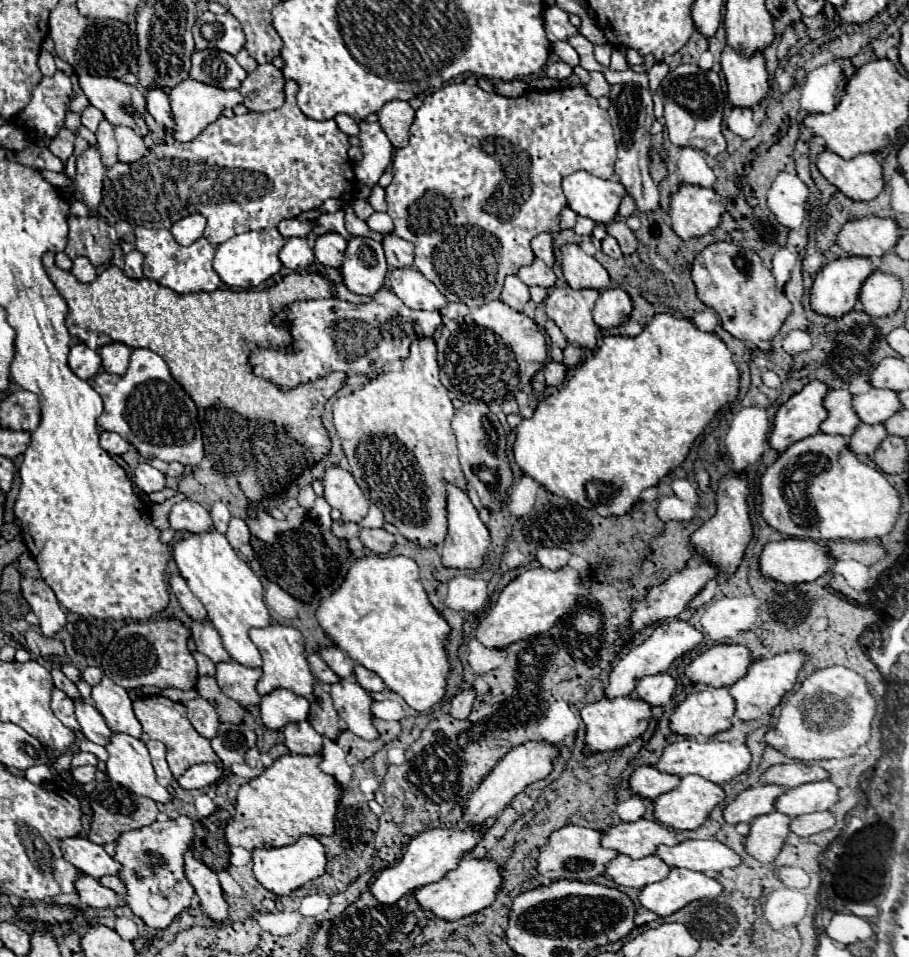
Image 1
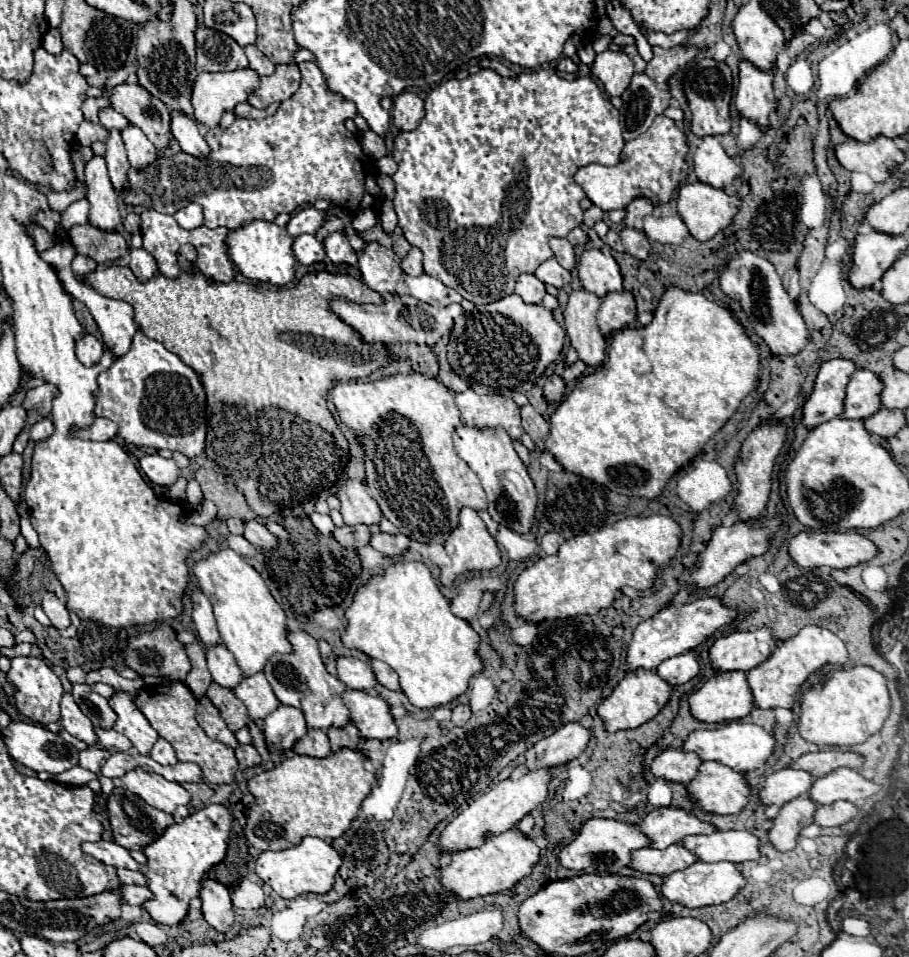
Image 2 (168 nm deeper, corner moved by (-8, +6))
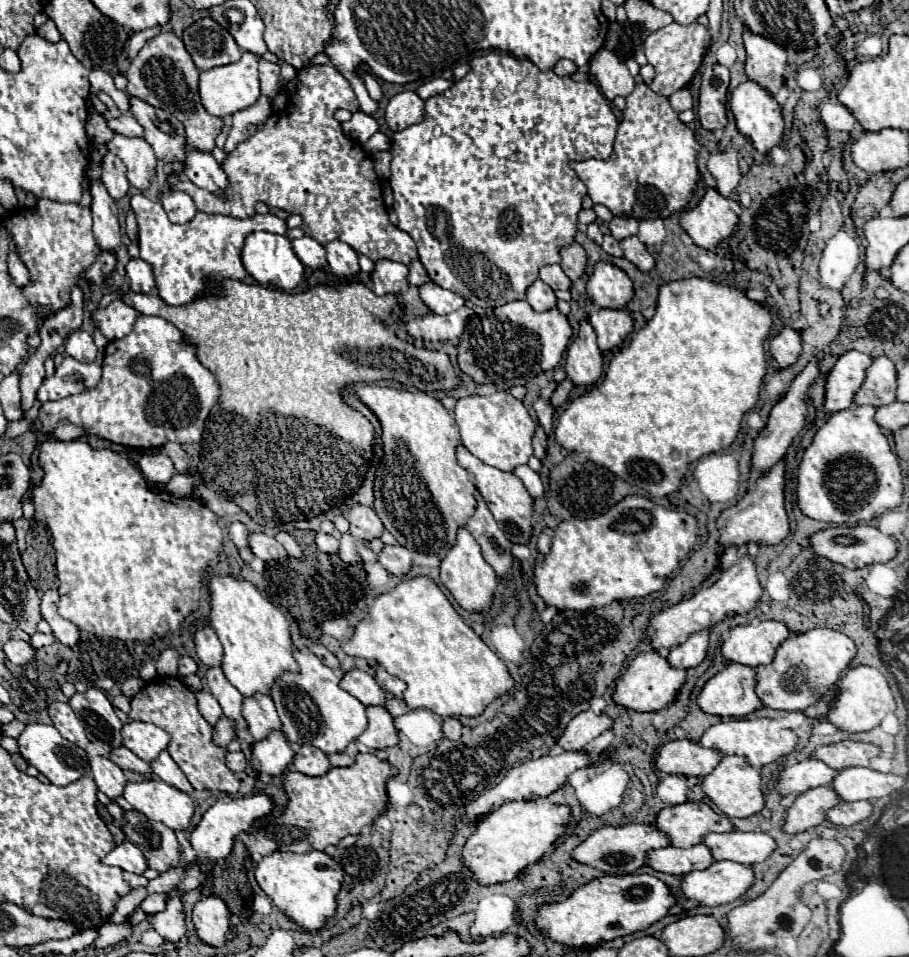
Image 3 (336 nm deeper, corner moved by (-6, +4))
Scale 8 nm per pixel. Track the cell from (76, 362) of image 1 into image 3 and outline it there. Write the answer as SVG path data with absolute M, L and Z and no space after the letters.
M83 330L71 332L65 342L65 354L73 356L79 362L93 362L97 356L97 346L93 342L93 336Z

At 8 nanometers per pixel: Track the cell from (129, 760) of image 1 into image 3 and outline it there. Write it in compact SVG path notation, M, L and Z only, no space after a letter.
M157 778L127 782L123 796L135 810L145 814L149 820L163 822L173 830L187 830L193 818L191 798Z

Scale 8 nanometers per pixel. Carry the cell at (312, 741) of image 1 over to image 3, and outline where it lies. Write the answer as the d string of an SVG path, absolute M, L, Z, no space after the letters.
M301 746L301 750L295 754L293 768L309 776L321 776L331 768L331 764L327 754L323 754L321 750L315 750L315 746Z

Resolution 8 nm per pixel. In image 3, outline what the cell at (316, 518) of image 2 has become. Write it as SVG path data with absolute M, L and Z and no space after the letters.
M318 532L316 534L316 544L320 551L328 554L336 554L339 548L339 541L332 535Z

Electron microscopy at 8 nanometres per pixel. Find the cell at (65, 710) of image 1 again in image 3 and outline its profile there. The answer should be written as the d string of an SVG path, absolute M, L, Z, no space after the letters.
M67 702L49 704L49 718L53 720L53 726L61 732L63 738L67 738L69 742L73 742L73 744L77 744L89 752L91 742L87 740L79 718L75 716L75 712L71 710L71 706Z

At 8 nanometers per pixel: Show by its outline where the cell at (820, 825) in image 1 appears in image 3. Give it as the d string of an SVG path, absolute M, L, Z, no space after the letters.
M839 802L831 810L827 810L827 820L835 826L853 826L865 818L869 818L873 806L869 802Z

